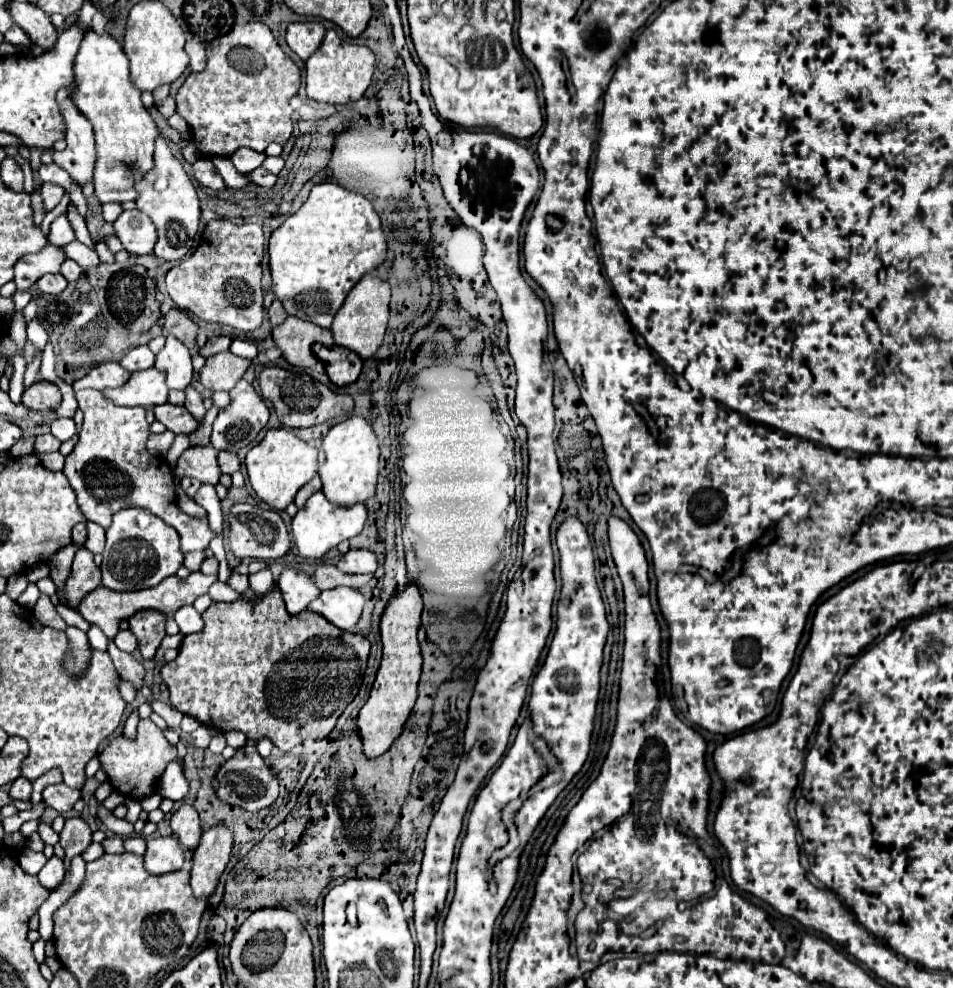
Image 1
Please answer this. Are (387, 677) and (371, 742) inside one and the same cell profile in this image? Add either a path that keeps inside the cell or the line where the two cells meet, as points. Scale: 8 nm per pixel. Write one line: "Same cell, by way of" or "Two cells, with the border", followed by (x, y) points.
Same cell, by way of (378, 709)

